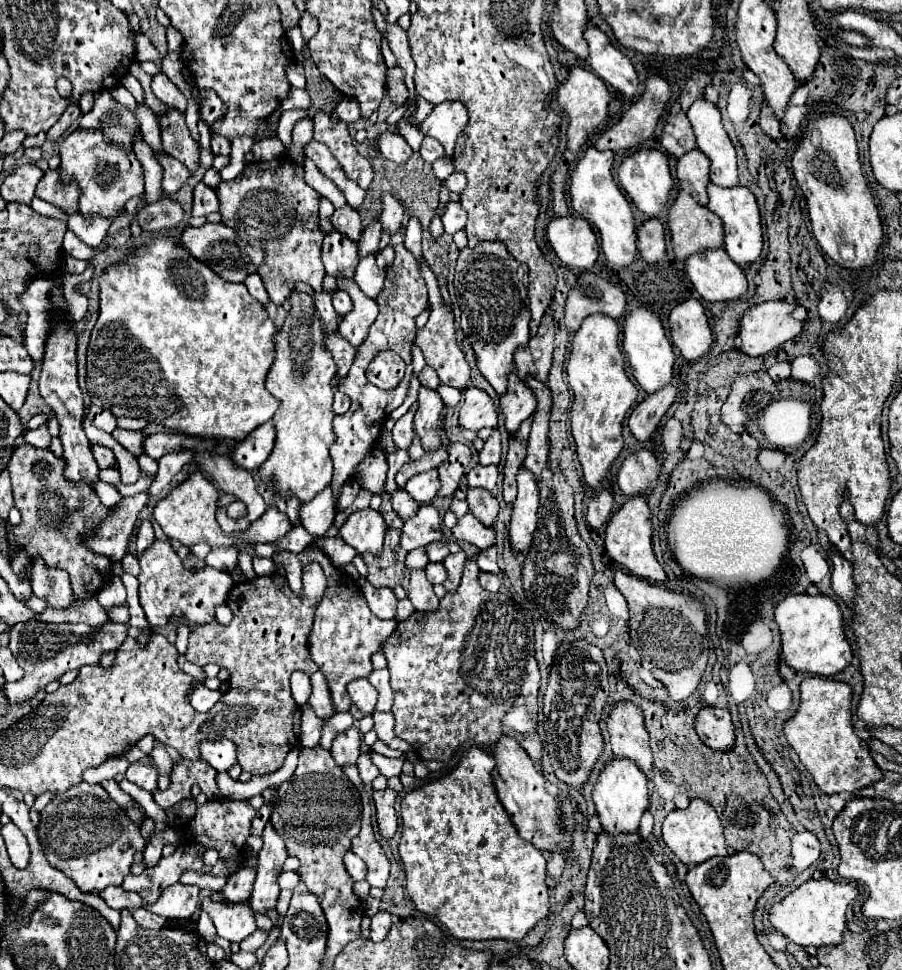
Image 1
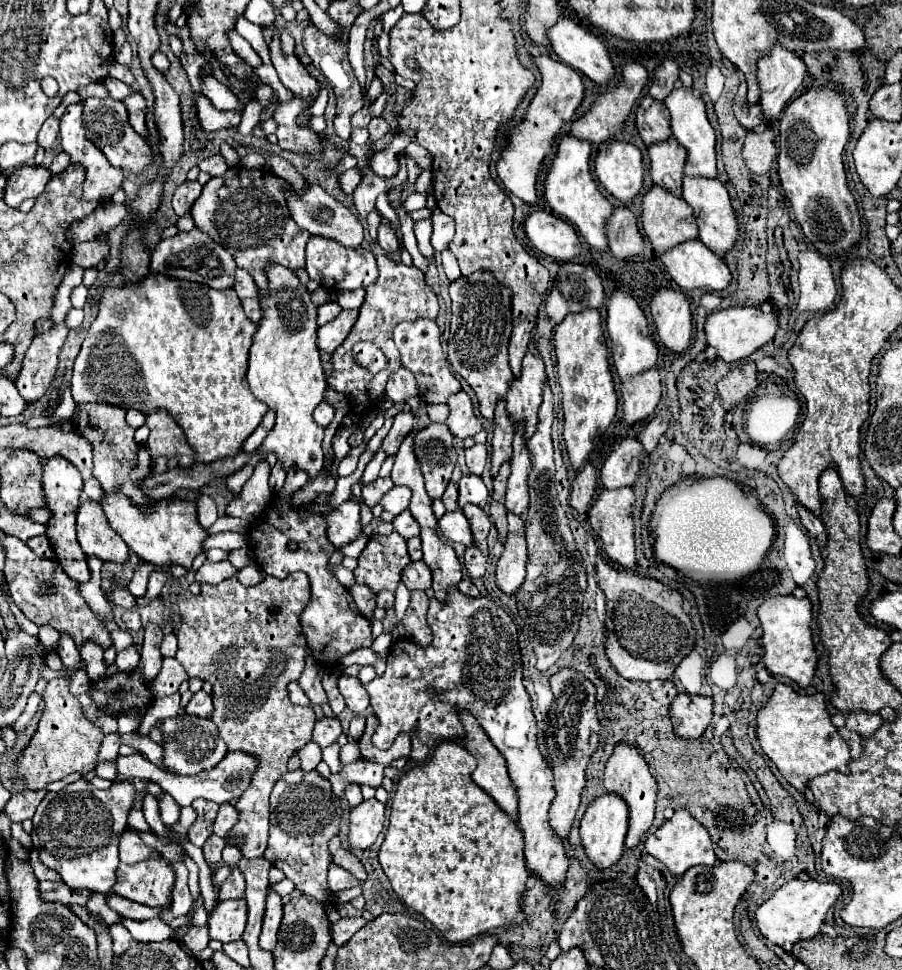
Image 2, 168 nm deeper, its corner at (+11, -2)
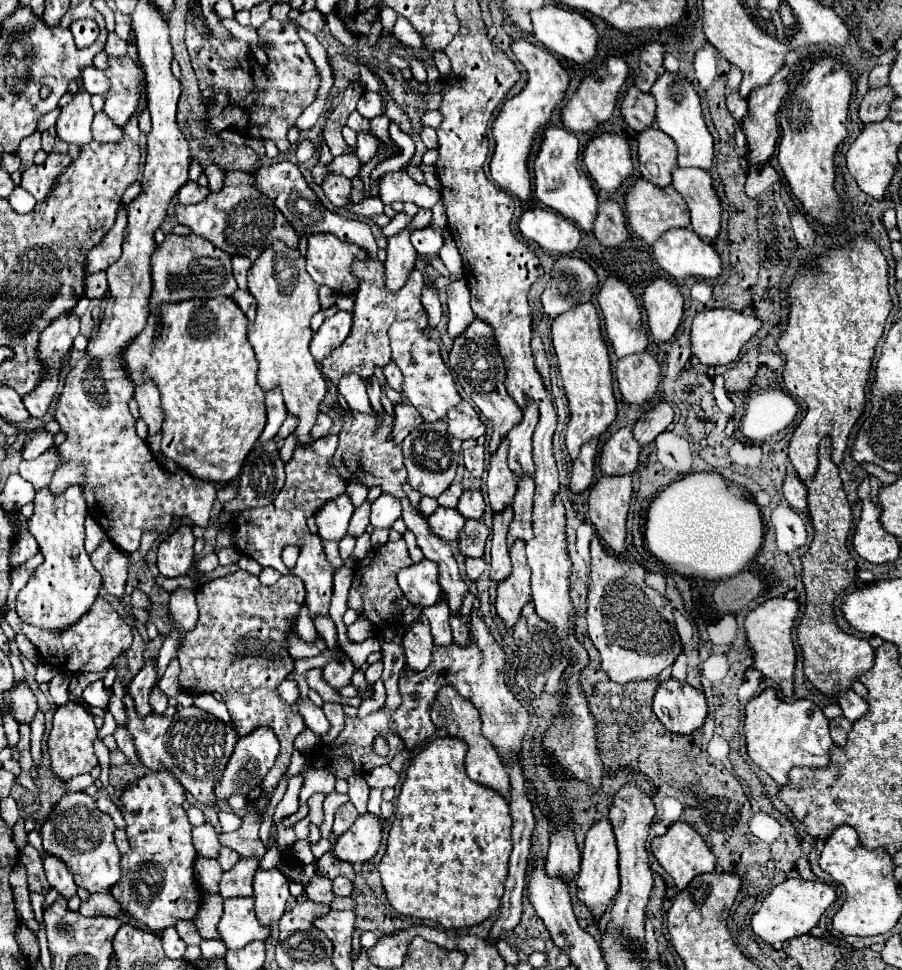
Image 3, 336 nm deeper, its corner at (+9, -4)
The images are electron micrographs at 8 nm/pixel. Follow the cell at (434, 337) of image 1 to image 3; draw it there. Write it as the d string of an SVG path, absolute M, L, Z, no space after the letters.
M395 322L389 330L389 340L391 340L391 358L403 372L401 394L419 410L425 422L435 422L445 418L447 410L461 402L461 396L457 392L449 368L445 366L439 354L439 346L433 340L429 340L427 334L419 330L417 324L411 322Z

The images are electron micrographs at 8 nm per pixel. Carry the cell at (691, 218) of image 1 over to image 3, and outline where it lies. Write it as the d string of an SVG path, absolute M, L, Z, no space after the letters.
M637 178L627 190L625 190L625 212L629 218L629 224L633 232L645 242L653 244L657 236L667 232L669 228L687 228L689 226L689 212L685 206L685 200L675 192L675 188L659 188L651 184L645 178Z

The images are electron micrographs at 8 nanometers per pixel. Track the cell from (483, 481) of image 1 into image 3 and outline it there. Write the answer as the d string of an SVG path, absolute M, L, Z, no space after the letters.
M467 490L467 492L461 496L457 510L459 510L467 520L469 520L469 518L481 520L481 516L483 516L483 512L485 512L483 494L481 494L479 490L471 490L471 492Z

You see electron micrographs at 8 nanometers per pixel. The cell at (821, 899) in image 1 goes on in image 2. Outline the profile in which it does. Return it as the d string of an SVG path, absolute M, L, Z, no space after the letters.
M791 880L781 886L767 902L763 902L757 912L757 928L759 932L777 946L793 946L795 942L815 938L825 922L827 910L837 902L841 896L841 888L835 882L817 882L817 880Z

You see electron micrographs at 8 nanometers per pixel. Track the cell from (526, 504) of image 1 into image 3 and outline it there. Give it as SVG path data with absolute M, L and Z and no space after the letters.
M513 544L511 548L511 562L513 572L511 576L497 586L497 616L503 620L507 630L513 630L515 622L521 616L521 610L527 602L531 602L531 588L529 588L529 576L531 568L525 560L525 544Z

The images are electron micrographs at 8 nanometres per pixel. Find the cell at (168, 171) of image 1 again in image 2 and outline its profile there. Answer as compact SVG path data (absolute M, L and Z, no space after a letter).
M87 98L83 102L83 126L87 132L87 138L107 156L107 160L115 168L127 168L135 174L141 174L147 170L147 166L153 164L153 150L151 146L129 126L129 114L127 106L121 100L113 98Z

